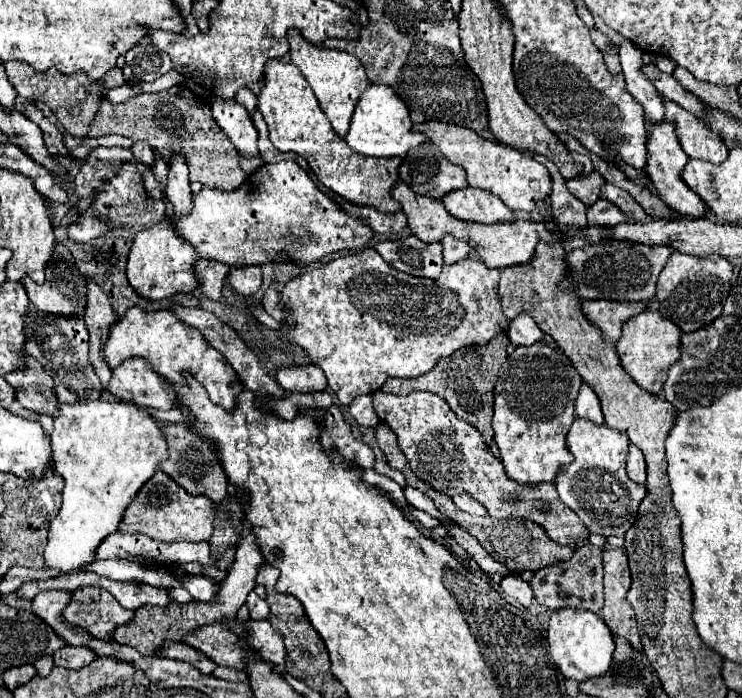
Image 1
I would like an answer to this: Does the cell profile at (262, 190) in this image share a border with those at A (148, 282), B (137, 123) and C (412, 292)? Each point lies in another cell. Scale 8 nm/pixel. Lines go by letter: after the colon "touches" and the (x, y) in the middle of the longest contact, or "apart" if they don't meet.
A: touches (184, 239)
B: touches (225, 190)
C: touches (358, 249)

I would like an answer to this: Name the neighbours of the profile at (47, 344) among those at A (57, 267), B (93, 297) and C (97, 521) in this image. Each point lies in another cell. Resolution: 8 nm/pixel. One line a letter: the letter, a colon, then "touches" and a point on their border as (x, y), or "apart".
A: touches (55, 314)
B: touches (88, 353)
C: touches (80, 400)

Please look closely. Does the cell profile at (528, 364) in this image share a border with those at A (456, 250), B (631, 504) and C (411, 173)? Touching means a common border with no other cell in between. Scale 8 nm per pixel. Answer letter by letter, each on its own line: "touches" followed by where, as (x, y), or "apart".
A: apart
B: touches (568, 450)
C: apart

